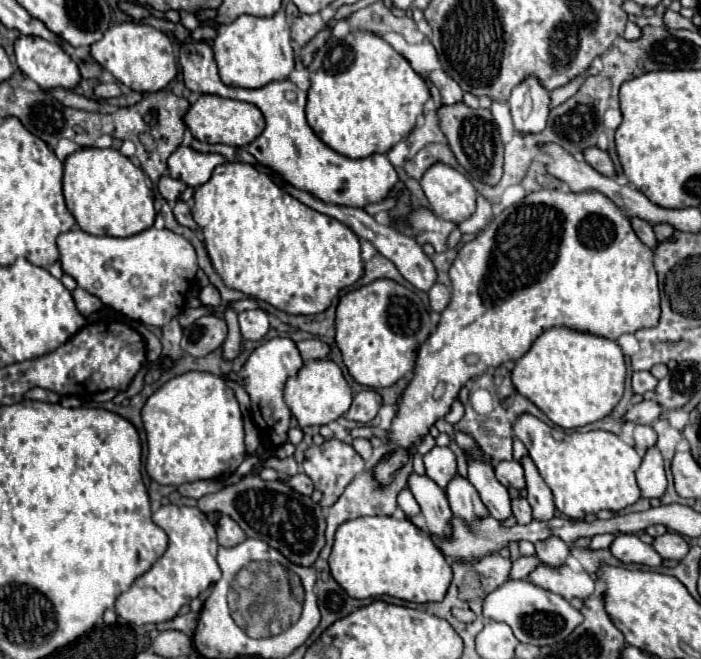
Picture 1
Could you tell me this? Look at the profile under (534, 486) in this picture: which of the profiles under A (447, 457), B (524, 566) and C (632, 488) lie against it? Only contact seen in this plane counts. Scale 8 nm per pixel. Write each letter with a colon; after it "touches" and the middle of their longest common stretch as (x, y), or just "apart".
A: apart
B: apart
C: touches (545, 482)

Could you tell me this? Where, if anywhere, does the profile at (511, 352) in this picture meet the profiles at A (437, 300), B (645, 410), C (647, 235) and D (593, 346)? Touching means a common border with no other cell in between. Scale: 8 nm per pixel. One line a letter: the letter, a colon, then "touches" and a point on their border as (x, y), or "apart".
A: touches (450, 299)
B: apart
C: touches (637, 235)
D: touches (567, 327)

